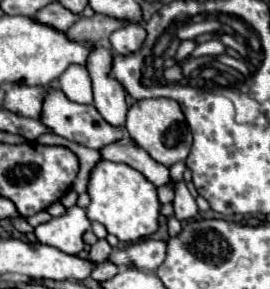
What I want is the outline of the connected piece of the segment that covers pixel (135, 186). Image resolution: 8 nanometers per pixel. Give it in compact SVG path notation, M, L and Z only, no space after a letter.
M101 161L91 171L87 191L91 195L87 217L91 221L103 223L105 229L115 235L121 243L137 243L159 229L161 203L157 199L157 187L137 169L125 163Z

